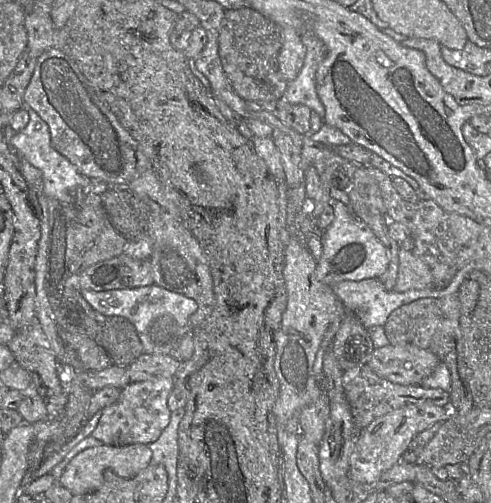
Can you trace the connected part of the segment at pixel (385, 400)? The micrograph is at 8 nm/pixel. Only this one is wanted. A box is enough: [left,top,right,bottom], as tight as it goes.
[342,364,449,429]

